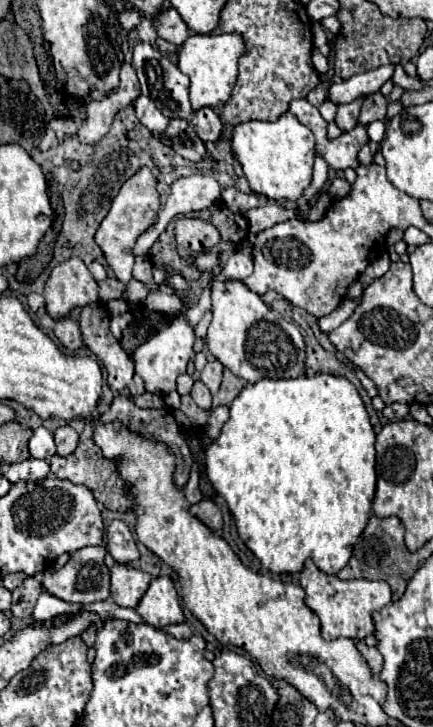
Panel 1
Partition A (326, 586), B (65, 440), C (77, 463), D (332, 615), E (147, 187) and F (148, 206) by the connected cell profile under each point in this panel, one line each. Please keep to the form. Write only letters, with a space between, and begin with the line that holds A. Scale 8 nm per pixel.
A D
B
C
E F

